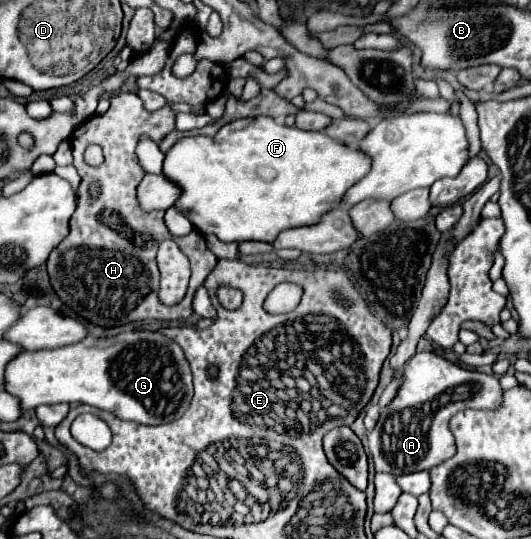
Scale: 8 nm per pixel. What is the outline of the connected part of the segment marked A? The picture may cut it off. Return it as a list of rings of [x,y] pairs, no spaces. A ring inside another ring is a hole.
[[[434,352],[414,354],[402,368],[402,384],[394,400],[382,408],[376,428],[368,434],[376,472],[394,476],[430,470],[448,460],[454,452],[454,436],[448,430],[450,418],[464,408],[498,408],[502,388],[494,374],[464,370]]]

